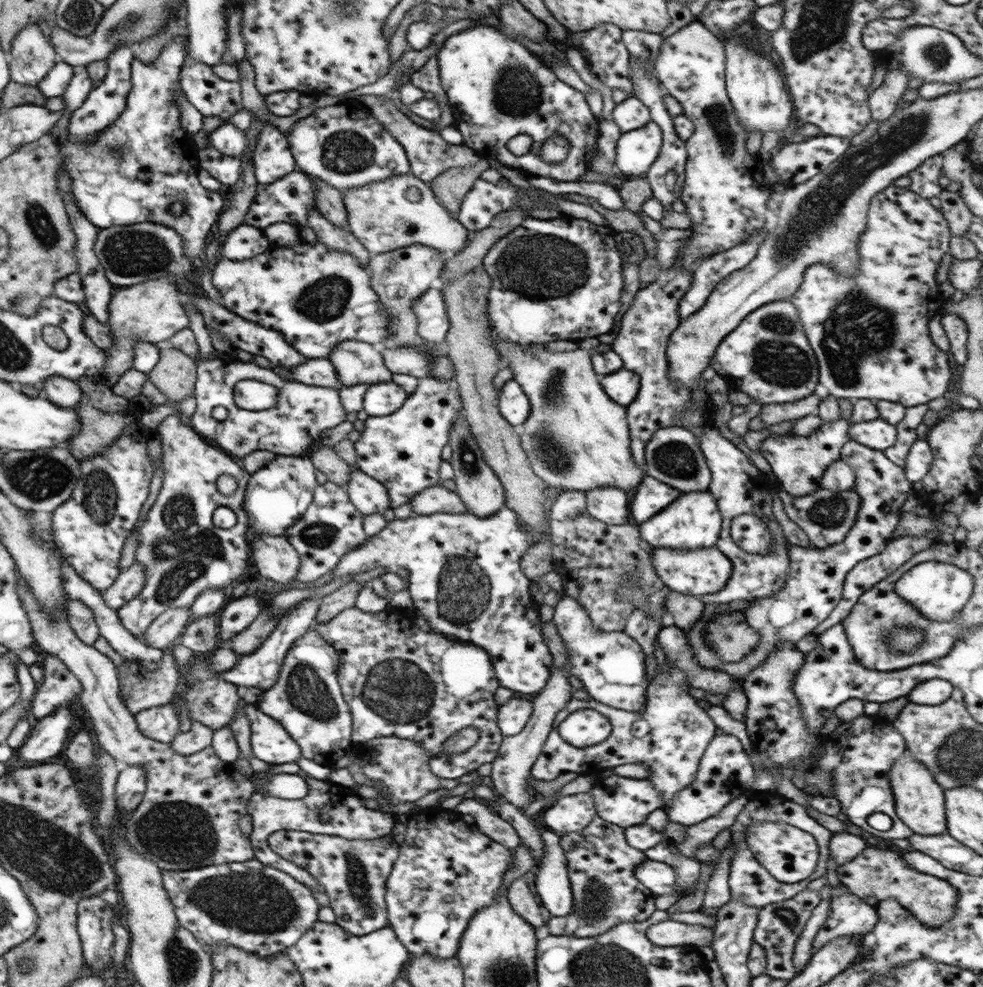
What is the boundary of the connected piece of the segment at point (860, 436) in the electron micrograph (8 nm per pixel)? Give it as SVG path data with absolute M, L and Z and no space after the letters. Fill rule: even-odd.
M881 419L851 424L850 439L868 448L884 451L896 443L896 425L890 425Z

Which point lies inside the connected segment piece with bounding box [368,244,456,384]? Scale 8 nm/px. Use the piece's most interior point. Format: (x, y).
(400, 276)

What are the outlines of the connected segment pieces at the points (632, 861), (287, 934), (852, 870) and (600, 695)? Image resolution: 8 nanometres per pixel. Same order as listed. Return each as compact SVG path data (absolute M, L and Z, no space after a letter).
M596 815L584 830L561 835L560 846L564 850L574 894L574 912L570 916L552 917L547 922L549 934L592 938L608 932L621 922L644 922L657 910L656 896L634 876L636 867L648 858L644 851L628 845L624 831Z
M256 858L252 861L212 865L197 870L164 870L164 887L168 899L172 900L172 906L176 908L179 922L195 935L204 948L213 944L235 946L258 954L260 958L268 957L295 945L319 921L320 905L310 889L291 875L266 866Z
M868 845L854 860L850 860L844 866L838 866L837 872L840 883L848 887L862 901L866 901L868 897L874 897L878 902L894 899L904 909L912 912L917 920L929 927L938 928L943 922L954 918L958 902L957 888L940 878L920 874L918 870L908 868L900 853L879 850Z
M564 596L555 605L553 622L557 626L558 634L562 638L568 652L568 662L571 664L571 674L576 676L584 684L585 690L596 702L616 707L627 711L641 711L645 705L645 692L649 685L646 679L646 656L638 645L625 632L602 632L591 623L586 609L571 596Z

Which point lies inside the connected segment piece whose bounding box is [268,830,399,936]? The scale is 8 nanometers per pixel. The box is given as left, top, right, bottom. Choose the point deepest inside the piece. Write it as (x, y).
(353, 873)

